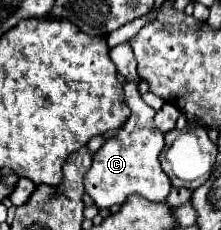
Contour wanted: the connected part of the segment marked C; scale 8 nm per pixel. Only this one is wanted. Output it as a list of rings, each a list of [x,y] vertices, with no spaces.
[[[119,44],[119,46],[111,48],[111,60],[117,66],[119,74],[123,74],[127,78],[123,88],[125,88],[125,100],[131,110],[131,116],[121,126],[119,134],[115,138],[109,138],[93,154],[93,164],[89,168],[89,172],[85,174],[85,192],[93,198],[93,202],[97,204],[99,210],[105,210],[111,206],[121,206],[133,194],[143,196],[151,202],[161,202],[171,192],[171,180],[167,178],[167,174],[163,172],[161,162],[159,162],[159,154],[163,150],[163,134],[153,124],[155,110],[141,100],[141,94],[139,94],[141,78],[137,74],[137,62],[133,58],[131,46]]]

